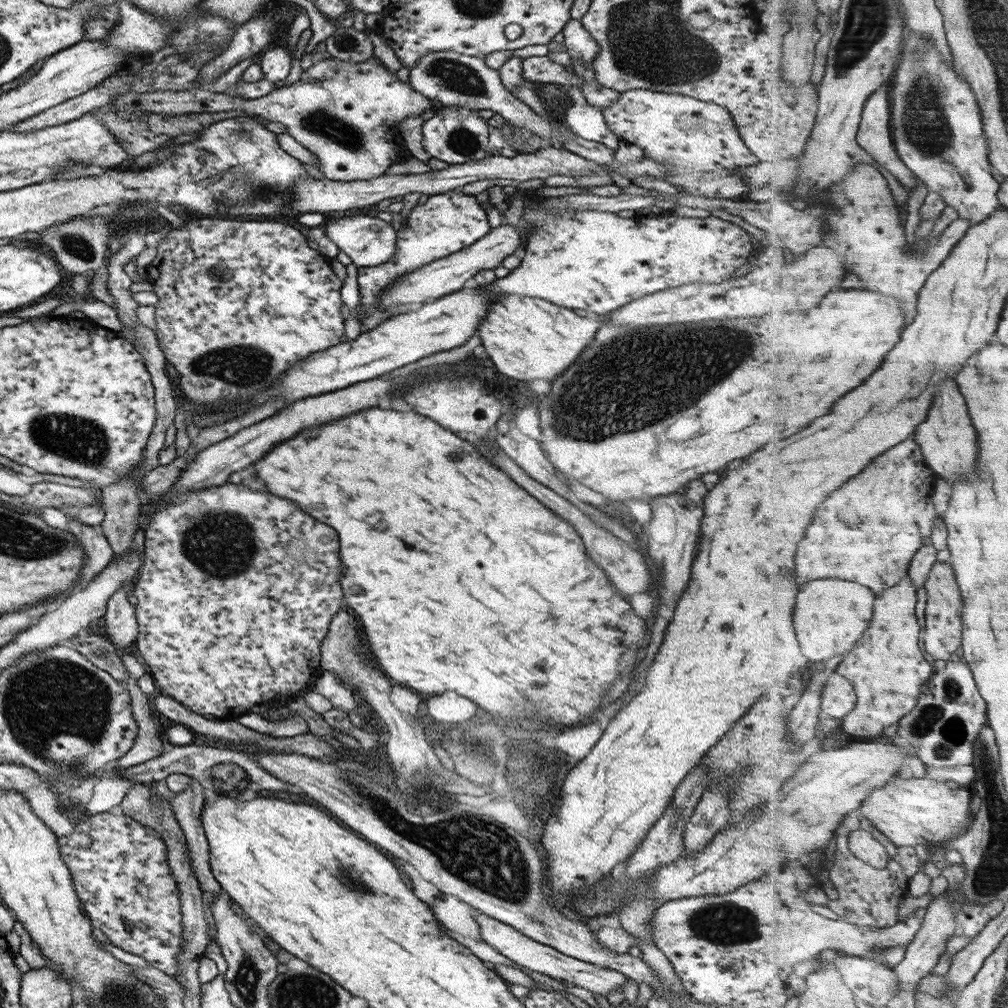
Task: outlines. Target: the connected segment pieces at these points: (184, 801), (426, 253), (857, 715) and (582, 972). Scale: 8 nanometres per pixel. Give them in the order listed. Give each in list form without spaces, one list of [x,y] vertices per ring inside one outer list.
[[[190,778],[189,786],[187,786],[187,788],[181,792],[175,793],[169,803],[172,808],[172,813],[174,814],[175,820],[185,835],[188,854],[190,854],[190,864],[192,864],[192,868],[194,868],[194,875],[197,877],[196,882],[198,883],[198,887],[200,888],[201,892],[200,897],[202,898],[203,918],[207,923],[206,931],[209,940],[213,941],[216,933],[216,924],[210,910],[212,900],[214,900],[214,896],[217,896],[220,893],[221,888],[219,884],[217,884],[217,882],[215,882],[213,879],[210,871],[210,864],[208,859],[208,842],[200,819],[202,807],[204,806],[203,794],[201,793],[201,790],[203,790],[203,786],[197,782],[195,778]]]
[[[452,191],[441,195],[428,196],[425,203],[417,205],[410,210],[405,220],[405,230],[396,234],[395,256],[393,256],[392,260],[378,264],[377,266],[358,267],[356,281],[358,282],[358,293],[360,294],[359,316],[361,320],[367,318],[367,316],[371,316],[371,314],[381,314],[381,312],[384,311],[385,314],[390,314],[390,316],[405,313],[410,309],[409,305],[389,307],[387,310],[383,310],[380,307],[378,300],[380,299],[382,290],[386,288],[386,286],[390,286],[396,278],[399,278],[402,274],[405,274],[410,270],[415,270],[424,264],[429,264],[429,262],[433,260],[448,256],[448,254],[453,254],[459,249],[473,244],[482,236],[485,236],[490,229],[489,224],[487,223],[487,217],[485,217],[485,211],[483,211],[481,205],[475,201],[475,197]]]
[[[908,574],[900,582],[884,590],[885,594],[879,594],[877,598],[877,610],[875,610],[873,621],[869,629],[865,631],[863,639],[857,643],[855,648],[847,653],[843,662],[836,668],[836,673],[845,676],[854,686],[858,696],[858,703],[853,712],[850,712],[842,721],[842,729],[853,737],[883,736],[883,730],[897,724],[907,716],[920,701],[922,686],[928,685],[933,675],[937,674],[937,662],[925,651],[925,626],[921,626],[917,618],[917,586],[913,584]]]
[[[473,908],[472,915],[479,927],[479,934],[483,942],[491,945],[499,954],[519,964],[519,966],[523,966],[523,968],[539,972],[539,974],[545,974],[545,976],[555,980],[563,980],[568,982],[568,984],[572,984],[572,986],[585,988],[592,994],[603,997],[606,997],[611,990],[622,990],[623,983],[628,979],[616,970],[565,956],[554,948],[527,938],[523,933],[517,932],[511,925],[503,924]]]

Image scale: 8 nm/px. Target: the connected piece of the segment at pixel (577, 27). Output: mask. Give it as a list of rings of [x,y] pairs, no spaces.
[[[569,19],[560,30],[565,42],[565,52],[571,57],[591,62],[597,52],[595,41],[584,31],[580,19]]]

